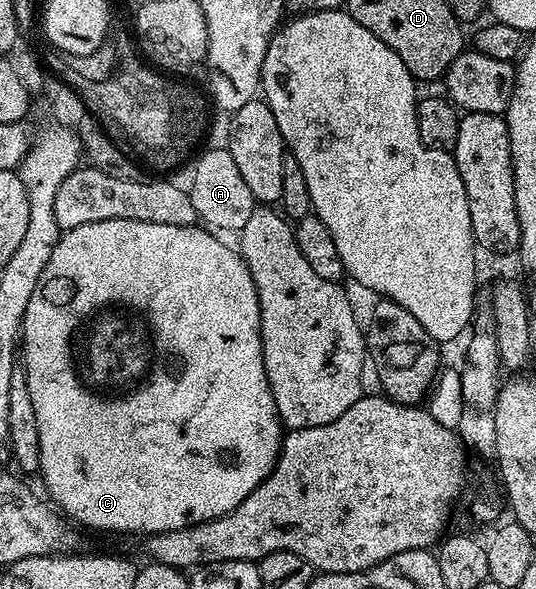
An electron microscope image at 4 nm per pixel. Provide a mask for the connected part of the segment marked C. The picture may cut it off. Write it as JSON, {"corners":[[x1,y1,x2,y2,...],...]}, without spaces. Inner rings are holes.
{"corners":[[108,219,100,223,84,223,84,227,65,230,59,236,56,247,52,251,52,259,48,259,48,263,36,283,36,291,32,291,32,299,28,299,28,307,22,316,20,360,22,360,26,368,28,392,32,394,32,403,36,410,36,431,40,437,40,467,38,468,38,473,40,474,40,478,42,477,43,483,46,484,47,491,50,492,51,498,49,497,49,500,71,522,77,523,79,526,87,525,90,529,103,529,106,533,142,533,141,535,149,535,151,533,167,533,168,531,176,531,177,529,187,529,193,525,199,525,205,521,211,521,217,517,228,515,233,509,240,507,240,503,244,503,244,499,248,499,248,495,252,495,252,491,256,491,256,487,260,487,260,483,264,483,266,476,273,471,274,464,278,461,278,452,282,450,284,426,282,420,278,418,276,403,272,399,272,391,268,387,268,375,264,371,262,324,260,323,260,303,256,295,256,283,252,279,252,275,248,271,245,261,242,260,239,250,234,247,229,249,221,240,225,241,221,236,211,232,209,228,199,227,197,224,165,225,164,223,140,223,132,219],[105,305,127,305,130,309,138,309,139,315,146,320,146,333,150,336,150,342,143,349,138,349,133,353,126,346,126,337,122,334,121,323,118,321,102,321,98,325,98,349,94,345,90,345,86,349,86,353,90,357,94,357,98,353,98,362,94,365,95,371,98,372,98,377,78,377,78,369,74,366,74,332,81,327,82,320,85,317,92,316,97,309,102,309]]}

